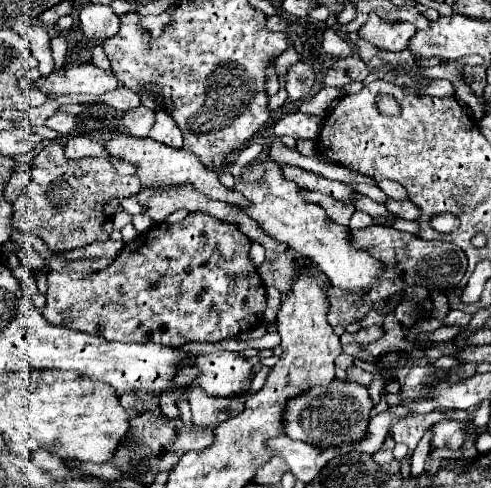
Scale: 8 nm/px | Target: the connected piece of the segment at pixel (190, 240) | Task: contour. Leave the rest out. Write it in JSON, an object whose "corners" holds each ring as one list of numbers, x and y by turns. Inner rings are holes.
{"corners":[[189,213,175,225,160,224,141,233,131,243,125,243,117,259,103,271,93,273,47,273,47,303,43,317,51,325,99,335,107,341,121,343,161,343,161,345,185,345,189,341,219,343,225,339,237,339,243,331,257,327,263,321,265,311,265,287,249,261,247,253,251,239,243,235,235,225,219,221,209,213]]}

